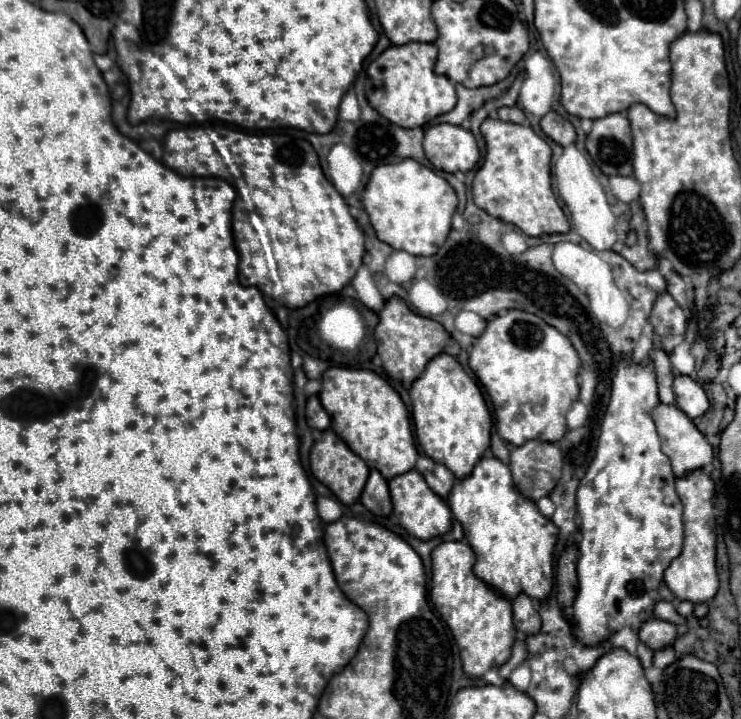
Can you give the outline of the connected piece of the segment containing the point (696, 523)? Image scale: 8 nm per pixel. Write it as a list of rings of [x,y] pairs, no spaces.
[[[692,470],[676,478],[676,492],[684,504],[684,548],[674,562],[670,562],[664,582],[680,600],[690,600],[694,604],[708,602],[718,592],[716,574],[716,534],[714,534],[714,480],[706,470]]]

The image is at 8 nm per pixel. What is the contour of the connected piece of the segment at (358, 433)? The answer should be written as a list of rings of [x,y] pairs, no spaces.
[[[328,368],[322,374],[322,392],[318,396],[332,418],[332,430],[370,470],[378,470],[386,480],[392,480],[414,468],[418,452],[408,410],[398,392],[382,376],[372,370]]]

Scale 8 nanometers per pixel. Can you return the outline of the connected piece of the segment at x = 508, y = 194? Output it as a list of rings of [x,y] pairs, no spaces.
[[[486,118],[480,126],[486,140],[486,160],[476,172],[472,192],[478,208],[502,222],[514,224],[528,236],[564,234],[570,224],[556,202],[550,184],[550,158],[552,150],[530,126]]]

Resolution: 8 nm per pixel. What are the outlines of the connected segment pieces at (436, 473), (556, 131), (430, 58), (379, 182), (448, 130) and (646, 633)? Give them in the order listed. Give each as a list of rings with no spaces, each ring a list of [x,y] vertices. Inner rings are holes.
[[[436,464],[436,468],[432,472],[424,472],[424,480],[430,486],[430,490],[434,494],[438,494],[442,500],[448,498],[450,490],[452,490],[452,486],[456,482],[456,478],[444,466],[440,466],[440,464]]]
[[[556,112],[546,114],[546,118],[540,120],[540,128],[544,130],[544,134],[546,134],[548,138],[552,138],[556,144],[560,144],[560,146],[564,146],[564,148],[576,142],[574,126],[572,126],[566,118],[558,116]]]
[[[412,42],[406,46],[390,46],[368,66],[366,98],[374,110],[386,120],[402,128],[418,128],[456,106],[454,84],[446,76],[434,72],[438,48],[434,44]]]
[[[406,158],[398,164],[386,164],[386,166],[374,168],[370,182],[362,192],[362,206],[370,216],[370,222],[376,230],[378,240],[390,244],[394,250],[404,250],[414,256],[432,256],[446,242],[446,238],[452,230],[450,220],[452,220],[452,214],[456,212],[458,198],[456,198],[454,188],[442,176],[438,176],[434,170]]]
[[[434,124],[424,134],[424,152],[436,170],[470,172],[480,160],[478,144],[470,130],[450,124]]]
[[[650,618],[650,620],[644,622],[644,626],[642,626],[642,630],[640,630],[638,636],[652,650],[658,650],[658,648],[664,648],[664,646],[674,644],[676,626],[672,622],[666,622],[666,620]]]

